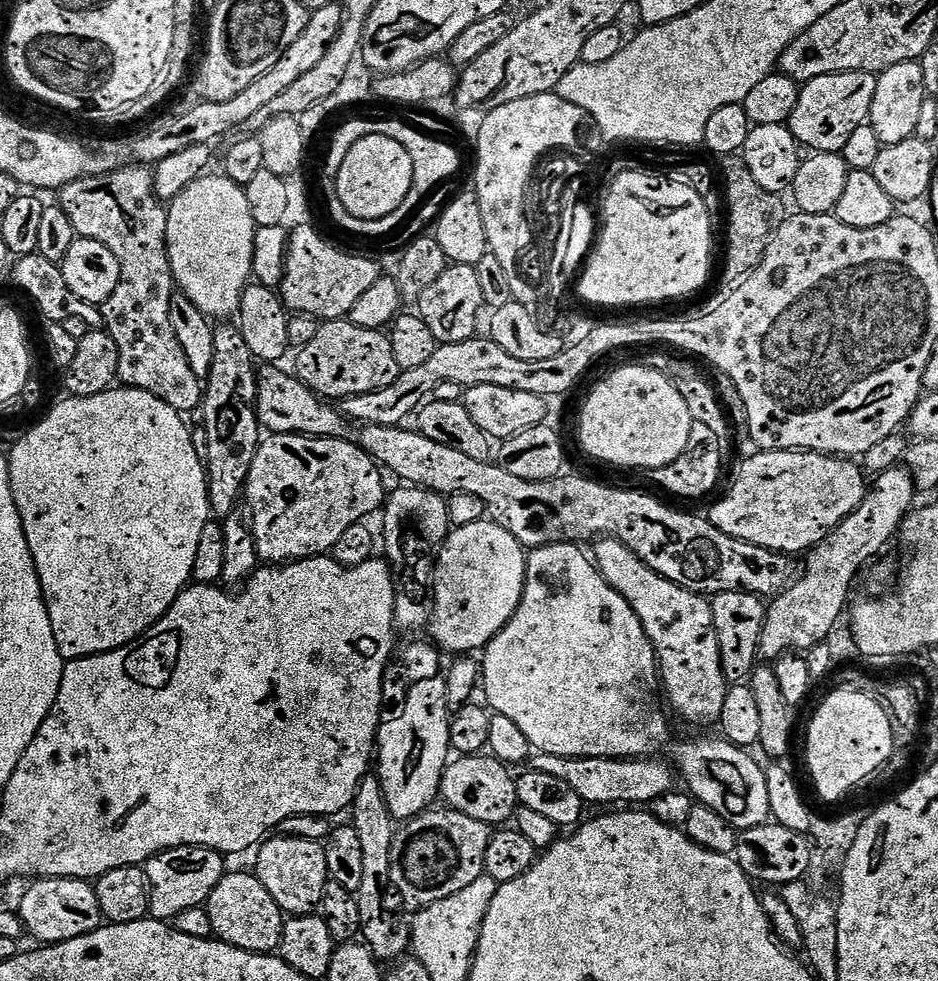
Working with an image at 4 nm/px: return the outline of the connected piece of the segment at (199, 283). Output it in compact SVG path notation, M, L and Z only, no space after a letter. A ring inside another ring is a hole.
M225 174L212 175L199 176L167 205L168 221L164 241L168 244L168 261L172 267L175 287L210 318L232 318L239 313L242 294L254 276L252 263L257 227L254 214L250 214L247 191Z

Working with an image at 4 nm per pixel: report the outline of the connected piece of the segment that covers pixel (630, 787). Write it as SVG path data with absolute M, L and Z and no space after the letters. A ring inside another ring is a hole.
M545 752L533 755L530 760L531 767L542 774L554 774L554 778L562 778L562 782L567 782L573 790L578 794L578 798L584 800L585 805L592 804L612 804L608 806L648 806L660 795L665 795L667 792L673 791L672 772L674 776L674 768L671 763L663 764L660 760L652 760L653 758L633 758L631 760L615 760L614 758L578 758L577 756L555 756L554 754L546 754Z

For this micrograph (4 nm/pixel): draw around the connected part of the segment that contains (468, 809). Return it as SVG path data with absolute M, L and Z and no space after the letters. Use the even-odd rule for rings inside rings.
M466 754L461 760L453 759L444 769L444 780L440 784L443 803L454 812L461 812L489 826L504 826L517 815L520 799L516 793L517 777L511 776L509 765L491 754Z

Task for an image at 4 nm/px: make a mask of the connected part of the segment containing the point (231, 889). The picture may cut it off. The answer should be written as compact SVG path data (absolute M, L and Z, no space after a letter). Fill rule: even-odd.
M229 871L214 886L206 905L210 922L214 922L215 939L225 940L247 952L275 953L282 942L286 913L270 898L270 890L251 871Z

